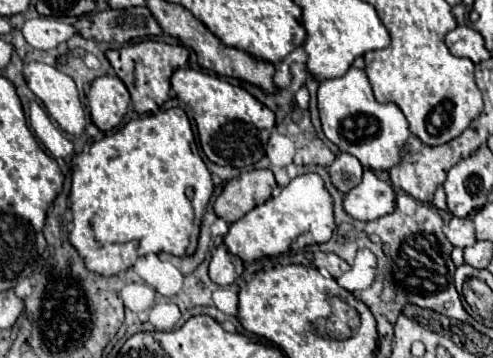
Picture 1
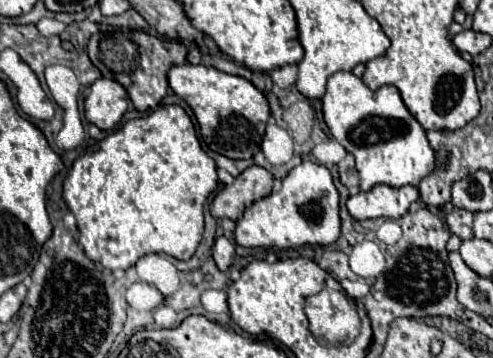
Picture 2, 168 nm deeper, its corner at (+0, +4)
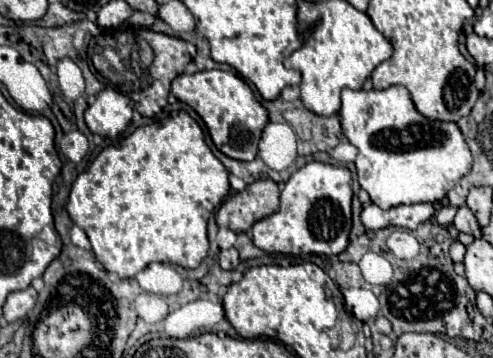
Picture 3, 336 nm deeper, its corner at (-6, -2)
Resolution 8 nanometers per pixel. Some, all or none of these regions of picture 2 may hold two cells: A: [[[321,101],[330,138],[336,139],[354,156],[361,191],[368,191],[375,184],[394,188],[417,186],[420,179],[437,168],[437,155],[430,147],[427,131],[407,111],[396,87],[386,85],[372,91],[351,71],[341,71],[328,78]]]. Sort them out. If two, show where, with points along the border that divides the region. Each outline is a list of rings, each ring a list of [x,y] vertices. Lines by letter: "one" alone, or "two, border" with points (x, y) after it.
A: one

